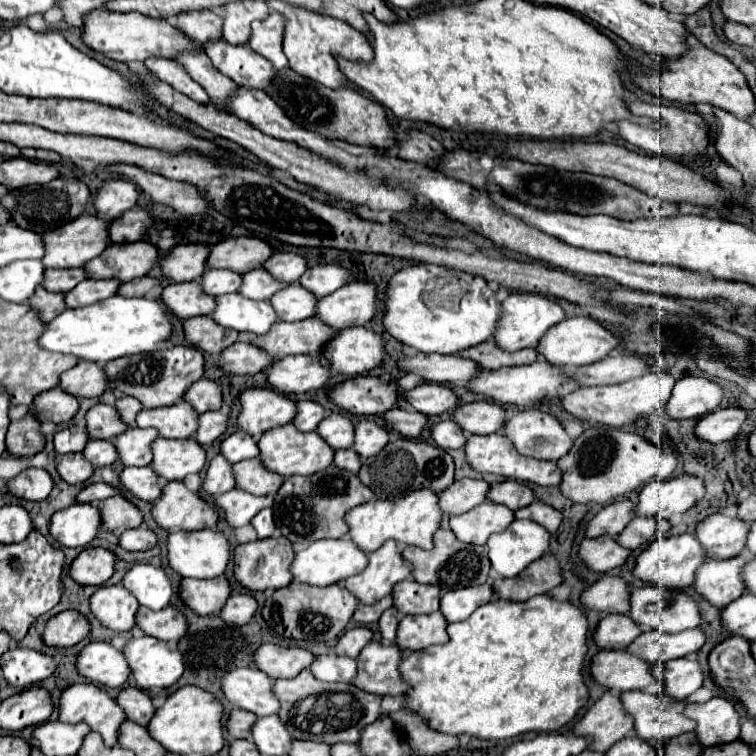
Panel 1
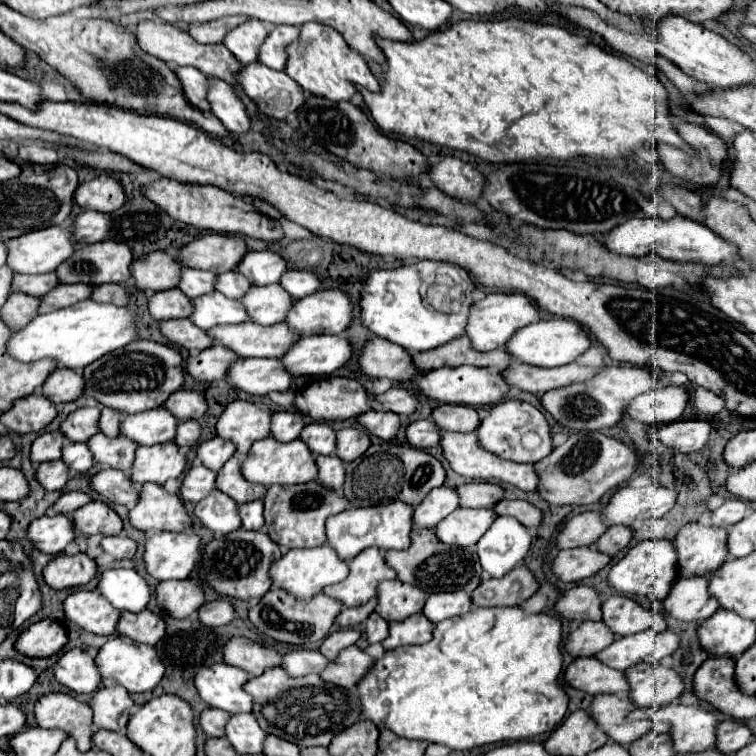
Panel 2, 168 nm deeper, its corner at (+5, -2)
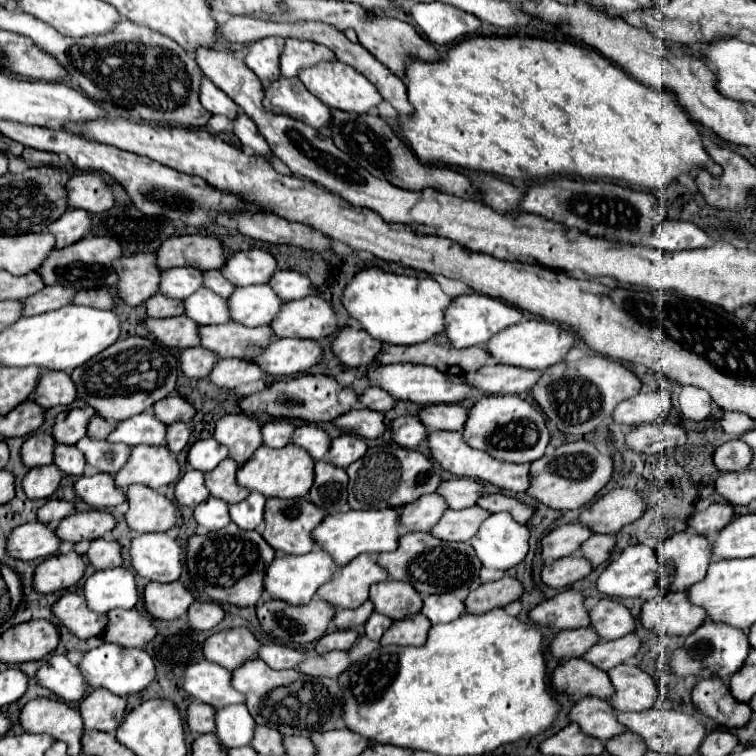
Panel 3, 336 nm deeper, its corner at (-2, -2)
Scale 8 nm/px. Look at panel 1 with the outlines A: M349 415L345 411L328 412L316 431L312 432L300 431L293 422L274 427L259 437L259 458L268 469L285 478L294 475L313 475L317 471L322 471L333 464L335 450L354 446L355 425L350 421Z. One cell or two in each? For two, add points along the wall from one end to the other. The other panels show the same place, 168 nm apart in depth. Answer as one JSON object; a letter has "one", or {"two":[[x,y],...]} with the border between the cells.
{"A":{"two":[[317,431],[325,441],[334,450]]}}

